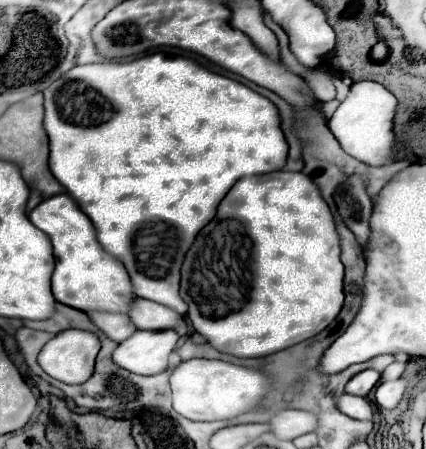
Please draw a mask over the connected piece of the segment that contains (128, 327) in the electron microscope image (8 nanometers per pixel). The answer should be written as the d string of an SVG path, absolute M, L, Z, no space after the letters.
M90 313L90 319L116 343L122 343L136 331L136 325L130 321L130 317L122 313Z

